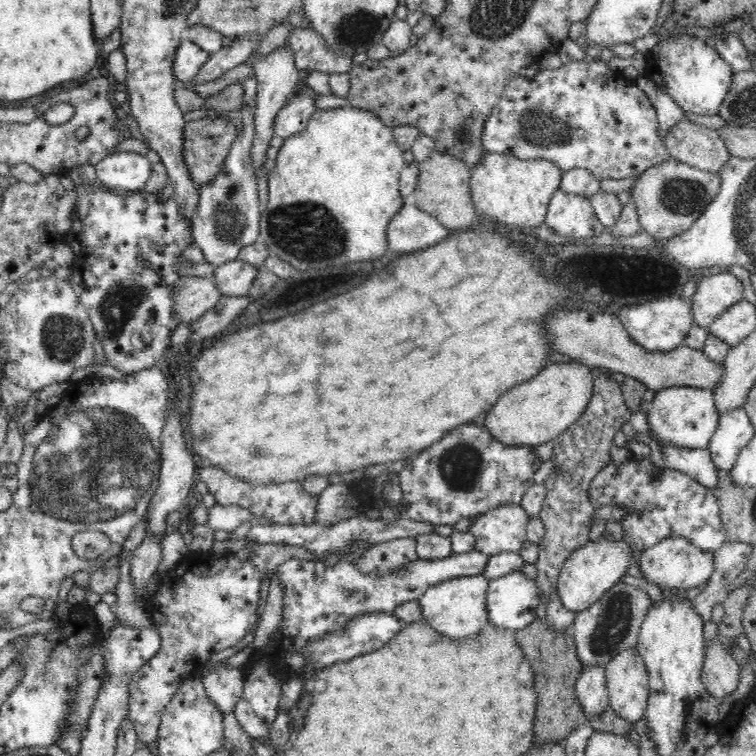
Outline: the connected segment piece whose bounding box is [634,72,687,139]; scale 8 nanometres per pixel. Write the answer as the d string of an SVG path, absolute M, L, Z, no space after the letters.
M638 72L635 78L636 86L639 86L650 99L656 109L658 117L658 133L662 139L666 133L676 124L687 120L685 110L676 104L676 101L662 89L659 89L652 79L649 79L644 72Z

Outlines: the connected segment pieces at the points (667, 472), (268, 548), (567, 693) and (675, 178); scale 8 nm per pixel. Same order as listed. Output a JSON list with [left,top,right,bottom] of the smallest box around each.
[[587,455,725,554],[248,544,314,578],[515,618,589,748],[628,157,721,239]]

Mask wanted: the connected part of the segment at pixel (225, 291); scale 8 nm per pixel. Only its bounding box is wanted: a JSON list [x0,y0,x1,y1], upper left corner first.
[213,259,258,295]

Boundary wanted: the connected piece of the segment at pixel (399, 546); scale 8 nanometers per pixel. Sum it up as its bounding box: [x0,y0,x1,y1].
[354,537,418,577]

